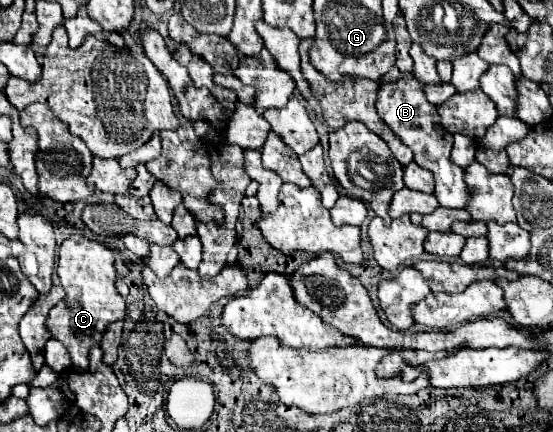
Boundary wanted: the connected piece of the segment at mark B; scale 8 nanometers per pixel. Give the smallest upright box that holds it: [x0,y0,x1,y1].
[376,73,466,209]

